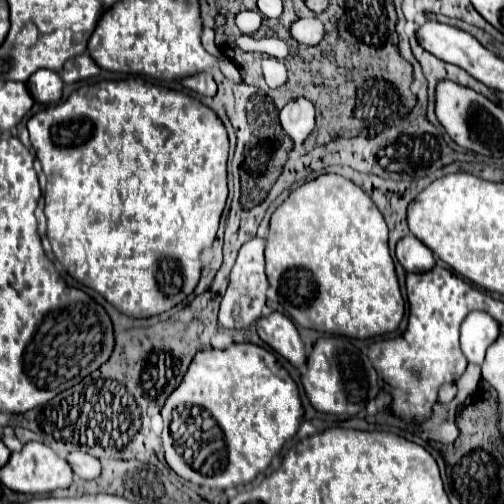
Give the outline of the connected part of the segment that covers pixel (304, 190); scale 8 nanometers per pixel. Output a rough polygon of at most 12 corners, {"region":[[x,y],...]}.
{"region":[[305,182],[271,216],[267,278],[299,326],[373,338],[405,302],[379,208]]}

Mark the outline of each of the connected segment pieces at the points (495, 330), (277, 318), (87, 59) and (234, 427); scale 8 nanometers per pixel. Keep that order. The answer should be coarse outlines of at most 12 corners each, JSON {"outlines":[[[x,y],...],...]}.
{"outlines":[[[471,312],[461,324],[461,350],[483,364],[485,350],[501,334],[499,322]],[[281,312],[257,320],[257,334],[293,366],[307,352],[295,324]],[[89,54],[69,58],[61,78],[65,84],[97,76]],[[255,344],[197,352],[165,406],[181,478],[265,472],[305,414]]]}

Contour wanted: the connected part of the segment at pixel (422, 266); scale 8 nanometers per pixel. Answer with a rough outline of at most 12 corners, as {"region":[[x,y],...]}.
{"region":[[411,234],[395,256],[407,272],[429,272],[433,252]]}

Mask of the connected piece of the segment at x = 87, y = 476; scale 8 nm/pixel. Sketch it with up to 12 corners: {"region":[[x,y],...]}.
{"region":[[83,452],[67,456],[83,480],[101,476],[101,462]]}

